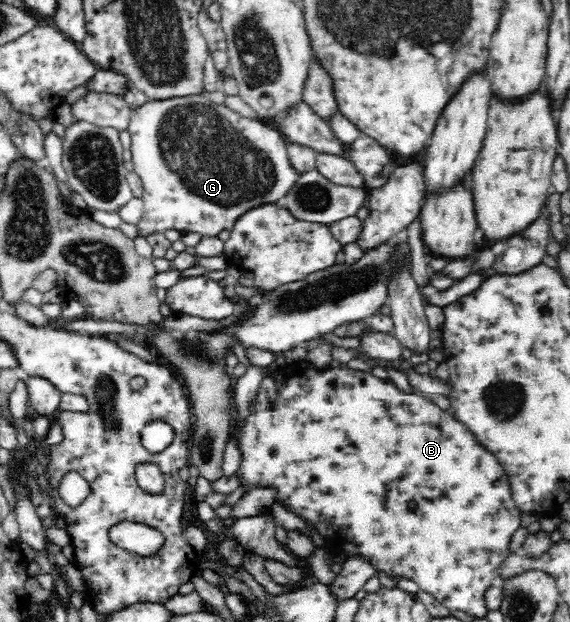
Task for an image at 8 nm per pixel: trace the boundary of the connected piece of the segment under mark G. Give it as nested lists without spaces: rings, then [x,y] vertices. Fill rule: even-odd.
[[[202,94],[177,97],[167,100],[148,100],[143,106],[132,109],[130,123],[127,130],[132,139],[130,146],[133,162],[133,170],[142,180],[142,200],[144,202],[144,215],[137,222],[137,232],[139,238],[147,238],[155,232],[165,232],[165,230],[178,230],[181,234],[185,232],[197,232],[203,236],[217,236],[222,230],[231,230],[238,218],[252,208],[257,208],[262,204],[274,203],[277,199],[287,194],[287,191],[300,174],[297,174],[291,163],[289,162],[288,154],[286,153],[287,141],[277,128],[268,125],[265,121],[253,119],[240,115],[238,112],[229,109],[227,105],[215,104],[204,97]]]

